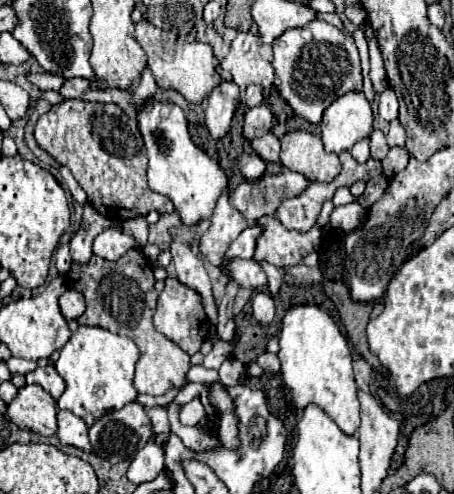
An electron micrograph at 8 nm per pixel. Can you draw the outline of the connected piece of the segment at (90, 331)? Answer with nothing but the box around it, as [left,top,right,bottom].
[54,327,140,427]

